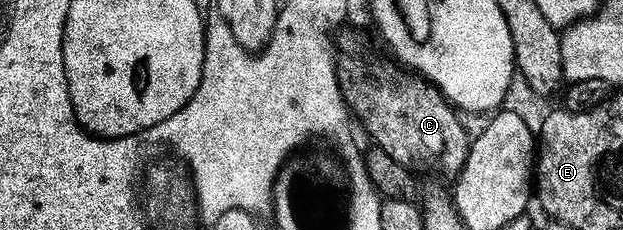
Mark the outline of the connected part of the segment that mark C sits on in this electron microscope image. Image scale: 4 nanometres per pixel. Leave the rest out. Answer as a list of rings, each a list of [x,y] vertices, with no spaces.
[[[338,30],[335,43],[341,46],[339,58],[336,60],[337,84],[341,86],[341,96],[345,98],[345,106],[349,108],[352,118],[365,126],[365,131],[374,140],[376,147],[383,149],[387,157],[395,157],[399,165],[410,169],[422,164],[434,167],[441,175],[457,177],[467,161],[471,140],[462,123],[462,116],[451,106],[449,100],[438,91],[432,83],[421,75],[410,73],[392,62],[380,63],[377,59],[368,59],[361,52],[361,43],[353,31]]]

